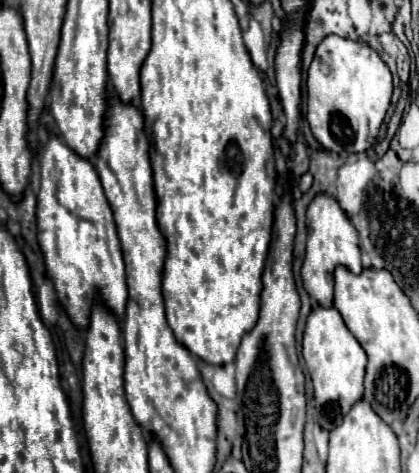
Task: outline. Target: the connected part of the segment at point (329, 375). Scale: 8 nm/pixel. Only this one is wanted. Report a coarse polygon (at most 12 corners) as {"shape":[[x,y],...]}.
{"shape":[[334,307],[312,309],[302,355],[330,431],[362,397],[366,353]]}

